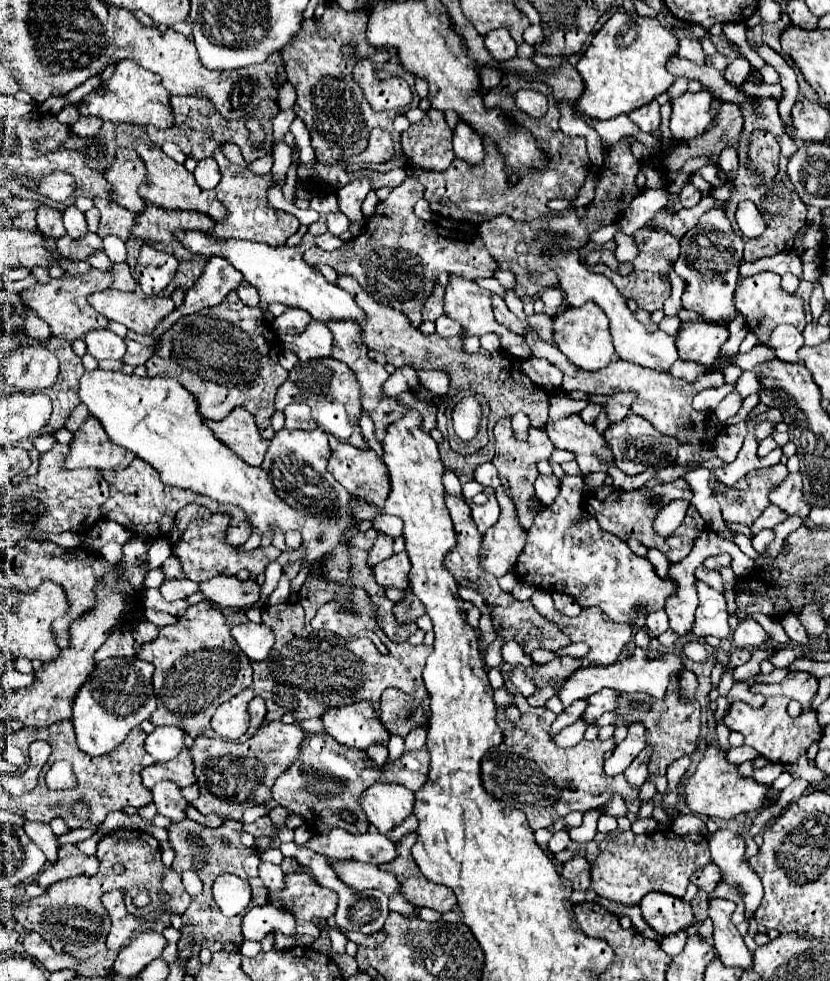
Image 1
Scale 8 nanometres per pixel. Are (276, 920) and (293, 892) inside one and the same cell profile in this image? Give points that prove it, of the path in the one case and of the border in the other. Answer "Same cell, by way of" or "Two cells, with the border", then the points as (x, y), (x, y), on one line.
Two cells, with the border (268, 903), (282, 909), (282, 911), (290, 912), (296, 922), (295, 933), (303, 935)

